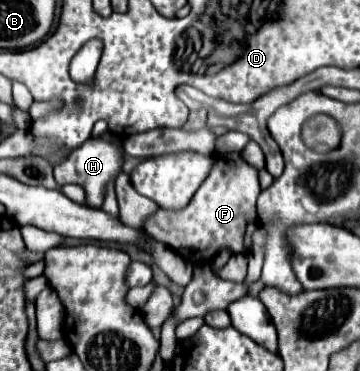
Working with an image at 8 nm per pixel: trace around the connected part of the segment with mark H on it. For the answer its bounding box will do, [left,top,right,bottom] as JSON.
[53,139,123,209]

